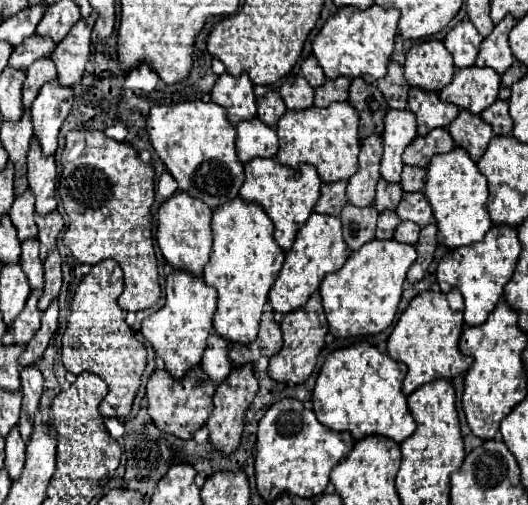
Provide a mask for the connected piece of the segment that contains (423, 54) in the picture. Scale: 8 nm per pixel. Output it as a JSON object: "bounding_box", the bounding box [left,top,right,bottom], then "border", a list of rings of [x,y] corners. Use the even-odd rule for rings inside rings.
{"bounding_box":[404,41,454,91],"border":[[[424,41],[414,45],[404,63],[406,81],[422,91],[440,91],[450,85],[454,77],[454,63],[450,51],[442,41]]]}

